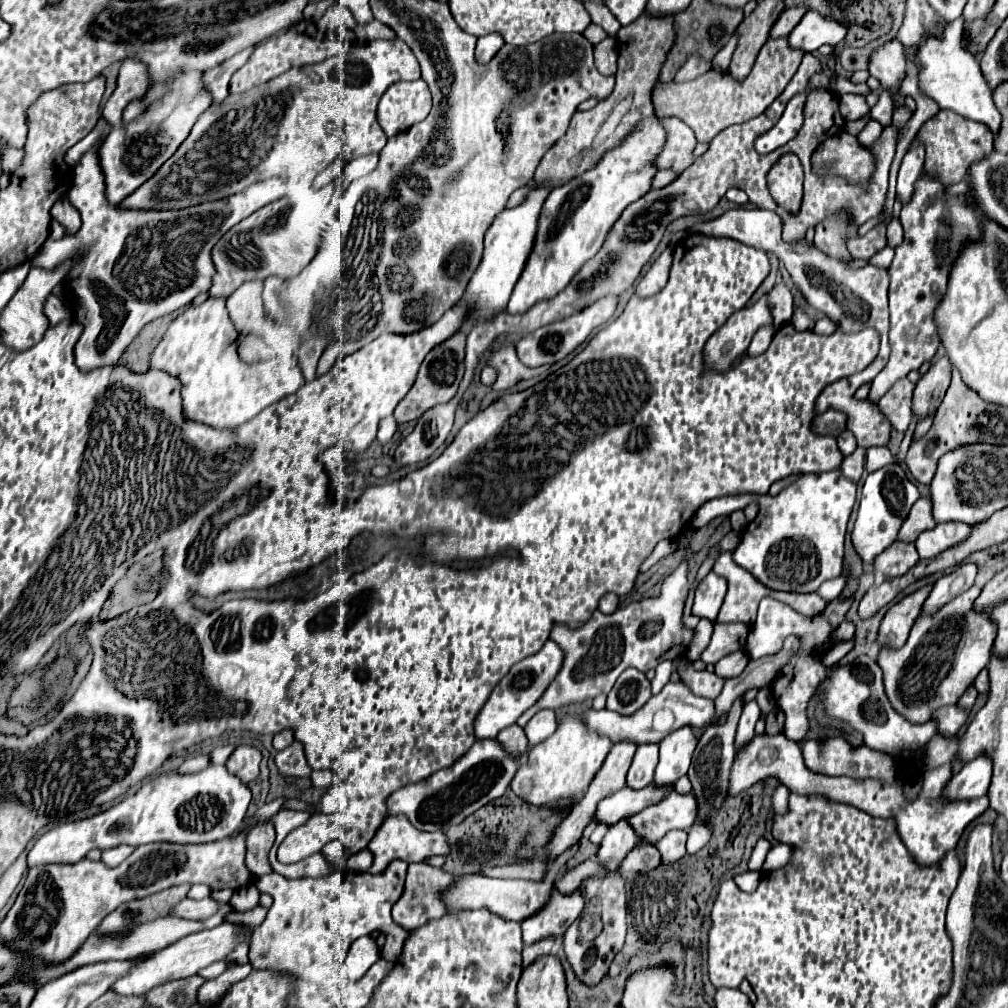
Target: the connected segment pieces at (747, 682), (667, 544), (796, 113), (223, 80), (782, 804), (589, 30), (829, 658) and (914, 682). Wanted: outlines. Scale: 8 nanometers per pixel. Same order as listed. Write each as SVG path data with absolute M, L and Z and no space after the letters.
M790 635L784 641L782 649L776 655L770 657L760 657L760 659L750 659L746 669L742 671L742 675L732 677L726 681L722 693L716 699L718 705L718 713L726 713L734 699L742 693L746 693L752 687L768 687L772 683L772 679L780 673L780 669L798 653L798 645L802 645L798 635Z
M664 539L664 541L660 541L658 545L656 545L656 549L654 549L654 553L642 563L640 567L639 573L643 573L645 571L648 571L658 559L662 559L664 555L668 555L668 553L672 553L676 549L676 543L674 541L668 541L668 539Z
M806 93L794 95L788 101L788 105L786 105L782 117L778 119L778 123L772 129L768 129L766 133L756 137L754 147L760 153L772 153L774 149L786 145L790 139L796 137L798 129L802 127L802 107L804 107L804 101L806 101Z
M252 47L244 49L242 53L238 53L238 55L230 57L230 59L226 59L222 65L218 65L218 67L208 69L208 71L202 73L202 85L210 91L212 105L218 105L218 103L222 103L226 99L226 95L228 95L228 83L230 83L232 73L236 69L240 69L248 61L250 53L252 53Z
M778 787L774 797L772 797L772 803L774 803L774 811L778 815L782 813L788 813L788 797L790 797L790 791L786 787Z
M590 23L588 27L586 27L586 31L584 31L584 37L590 41L590 43L600 43L604 37L606 37L606 31L600 27L600 25L596 25L596 23Z
M844 641L844 643L840 643L840 645L836 645L834 649L830 649L830 651L826 651L826 655L822 657L822 665L826 665L826 667L832 667L832 665L836 665L848 651L852 649L852 641Z
M970 587L966 593L958 595L954 601L946 603L942 611L934 615L920 615L910 631L910 637L900 649L880 649L878 665L884 673L884 691L898 715L908 719L910 723L926 723L932 719L934 711L944 705L954 705L958 697L968 689L968 685L976 679L976 675L990 661L990 645L994 643L994 625L986 621L986 613L974 613L972 603L978 597L980 589Z

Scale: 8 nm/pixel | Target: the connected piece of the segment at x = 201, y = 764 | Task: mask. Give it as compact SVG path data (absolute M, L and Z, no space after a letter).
M198 755L198 757L192 757L192 759L186 759L180 767L178 767L178 773L186 775L186 773L198 773L202 769L208 767L208 757L206 755Z

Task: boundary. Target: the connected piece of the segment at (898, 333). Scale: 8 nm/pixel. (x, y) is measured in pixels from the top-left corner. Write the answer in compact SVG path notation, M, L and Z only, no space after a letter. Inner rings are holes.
M922 175L916 183L914 197L908 205L902 207L900 223L904 227L904 241L896 247L896 255L888 269L892 353L888 365L872 381L872 389L868 395L872 401L878 401L898 379L906 377L908 371L918 369L922 363L934 357L940 343L934 325L934 309L946 289L950 265L964 241L980 237L978 215L958 197L944 199L942 191L944 187L936 179L928 179L928 175Z

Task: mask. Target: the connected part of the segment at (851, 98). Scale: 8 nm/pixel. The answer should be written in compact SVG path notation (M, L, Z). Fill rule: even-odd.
M846 93L839 97L839 107L842 107L842 117L846 119L846 121L852 121L852 119L860 119L860 117L864 117L868 111L870 111L870 107L866 105L866 101L864 101L864 95Z

